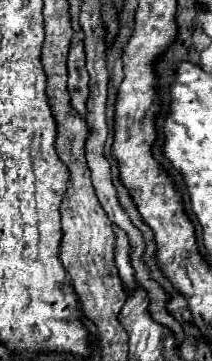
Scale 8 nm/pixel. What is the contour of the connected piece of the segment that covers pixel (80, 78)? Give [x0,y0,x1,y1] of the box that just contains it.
[67,42,89,120]

